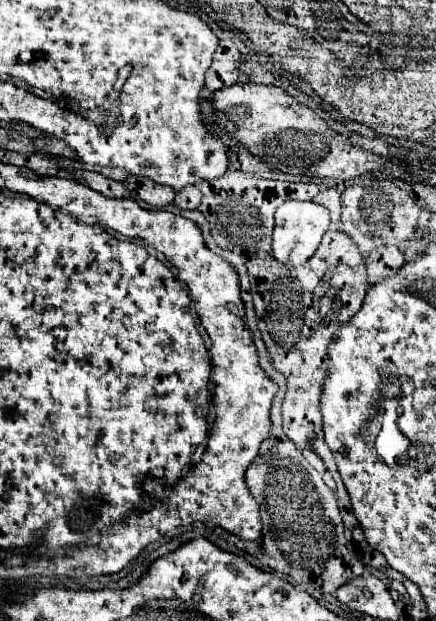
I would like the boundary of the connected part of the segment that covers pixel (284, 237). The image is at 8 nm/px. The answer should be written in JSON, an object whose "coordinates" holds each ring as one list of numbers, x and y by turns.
{"coordinates":[[286,201,276,209,274,217,276,217,276,225,274,225,274,239,272,239,272,255,286,265,300,265,308,261,318,249,330,225,328,209,314,201]]}

